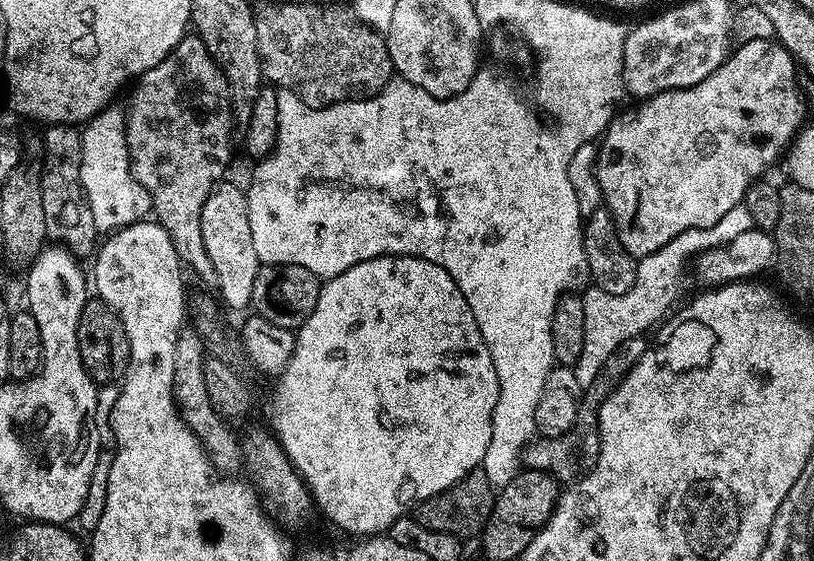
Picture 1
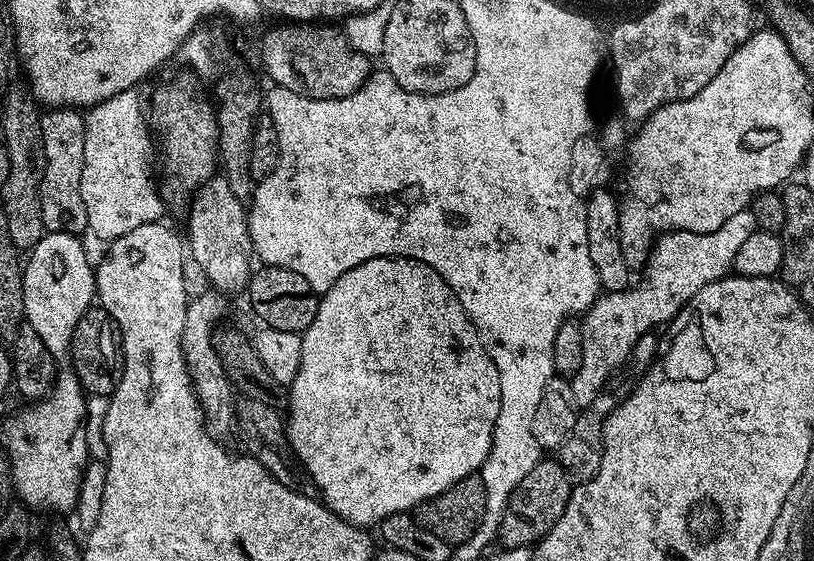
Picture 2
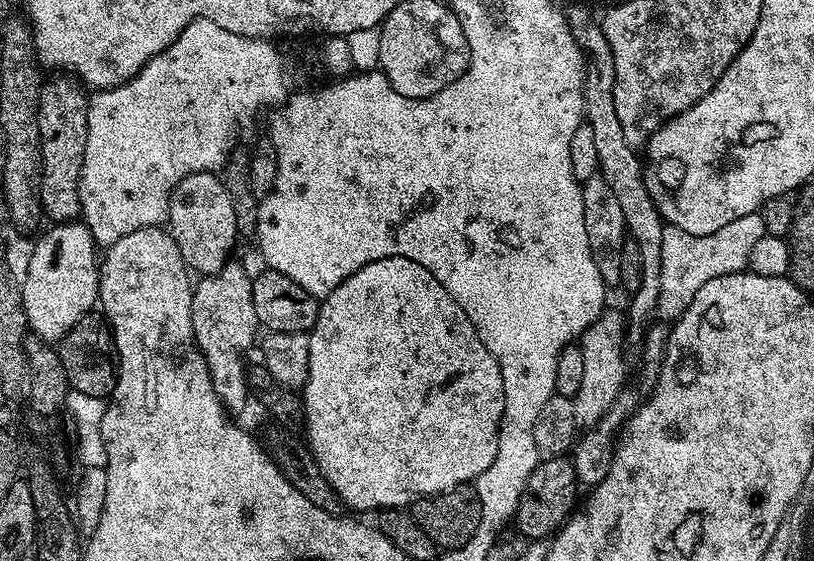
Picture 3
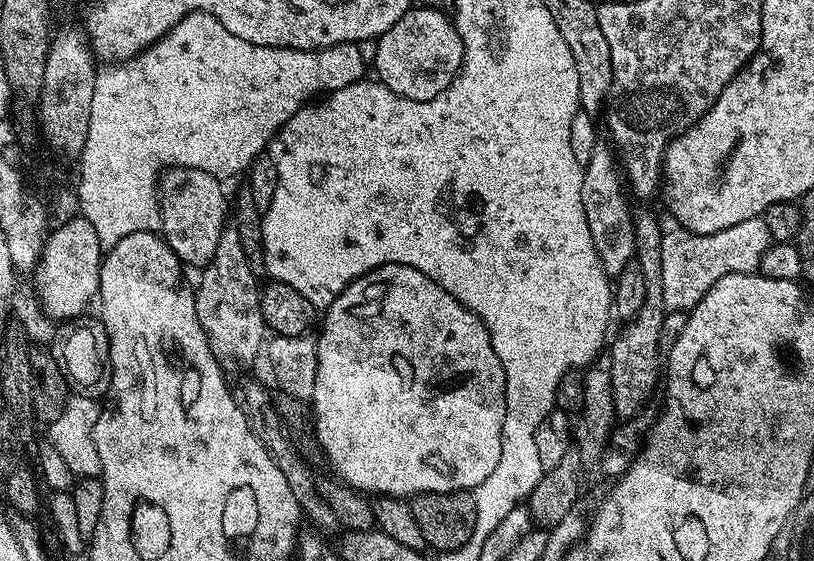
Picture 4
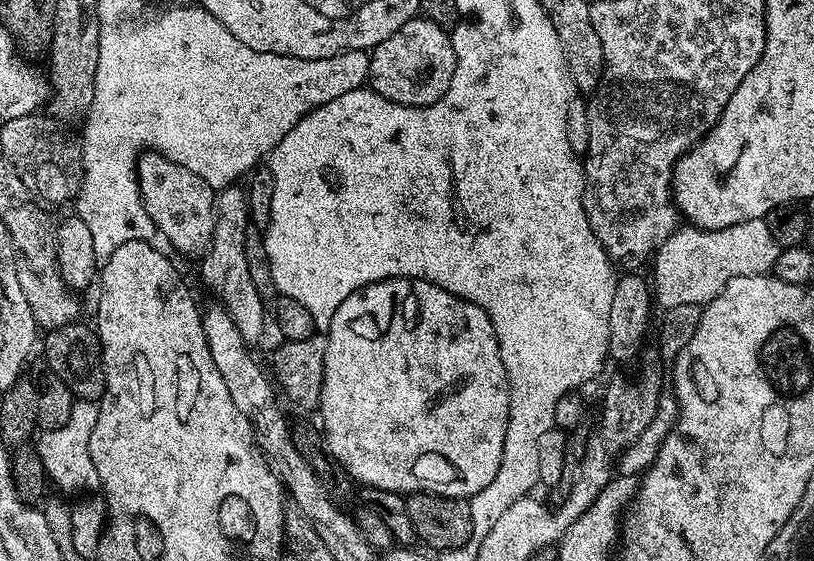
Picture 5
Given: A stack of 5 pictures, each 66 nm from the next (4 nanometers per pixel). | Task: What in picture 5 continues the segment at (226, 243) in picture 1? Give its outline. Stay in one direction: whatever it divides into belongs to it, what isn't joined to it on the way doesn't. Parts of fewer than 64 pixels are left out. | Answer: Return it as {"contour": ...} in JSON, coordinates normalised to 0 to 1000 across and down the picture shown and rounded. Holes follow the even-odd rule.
{"contour":[[[173,269],[167,287],[167,323],[179,381],[189,396],[193,415],[206,426],[211,442],[226,456],[249,458],[258,439],[265,394],[267,344],[243,310],[233,310],[227,292],[205,285],[197,271]]]}

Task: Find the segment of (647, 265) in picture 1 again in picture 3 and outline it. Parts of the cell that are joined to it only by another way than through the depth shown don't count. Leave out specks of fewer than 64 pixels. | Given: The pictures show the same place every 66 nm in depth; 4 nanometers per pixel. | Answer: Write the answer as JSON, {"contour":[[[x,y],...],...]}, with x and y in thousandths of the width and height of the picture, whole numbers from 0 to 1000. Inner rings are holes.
{"contour":[[[932,378],[916,381],[916,389],[902,389],[897,403],[887,403],[887,410],[866,421],[854,421],[851,414],[837,406],[817,405],[813,417],[813,481],[807,558],[812,565],[834,567],[848,545],[853,524],[857,524],[857,517],[862,517],[867,503],[873,503],[876,496],[887,496],[892,488],[915,483],[926,437],[940,417]],[[752,553],[743,554],[711,601],[710,619],[715,631],[715,688],[708,706],[701,708],[713,759],[726,759],[747,740],[754,709],[768,697],[767,692],[767,620],[769,622],[769,570],[765,561],[756,563]]]}

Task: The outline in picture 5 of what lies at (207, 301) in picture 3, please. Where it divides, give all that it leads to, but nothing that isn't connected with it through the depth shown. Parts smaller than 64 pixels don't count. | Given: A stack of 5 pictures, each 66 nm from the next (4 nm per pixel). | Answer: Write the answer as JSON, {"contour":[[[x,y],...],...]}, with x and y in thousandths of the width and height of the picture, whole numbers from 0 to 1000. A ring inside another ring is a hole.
{"contour":[[[281,332],[269,337],[264,373],[265,394],[263,396],[263,414],[258,424],[258,439],[244,465],[244,471],[247,469],[246,492],[251,497],[252,510],[265,526],[262,529],[283,560],[283,567],[287,567],[287,581],[292,581],[297,602],[306,617],[314,617],[314,611],[319,606],[319,597],[324,592],[324,549],[327,549],[327,537],[317,524],[317,517],[307,496],[307,481],[302,469],[302,410],[307,403],[303,340],[295,332]]]}

